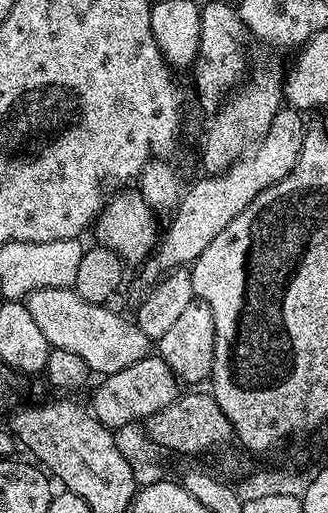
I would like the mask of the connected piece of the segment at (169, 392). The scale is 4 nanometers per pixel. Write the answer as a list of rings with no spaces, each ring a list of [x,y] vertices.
[[[148,356],[137,360],[137,364],[129,364],[129,368],[121,368],[121,372],[108,374],[95,390],[95,395],[89,401],[89,409],[95,419],[108,426],[111,431],[119,432],[122,426],[130,422],[142,423],[153,412],[161,408],[169,408],[173,400],[181,393],[181,383],[175,374],[158,356]]]

